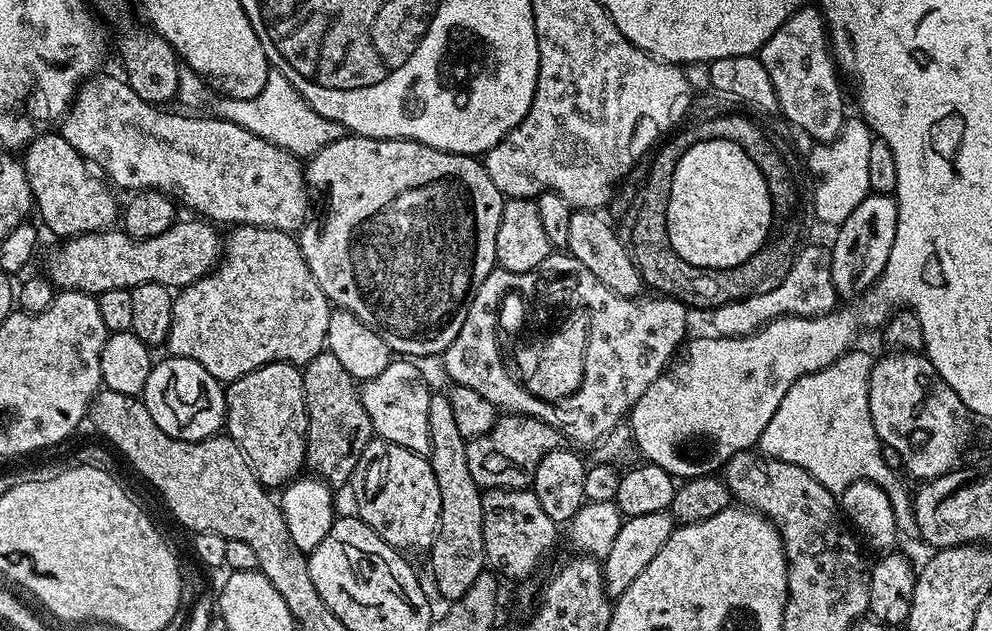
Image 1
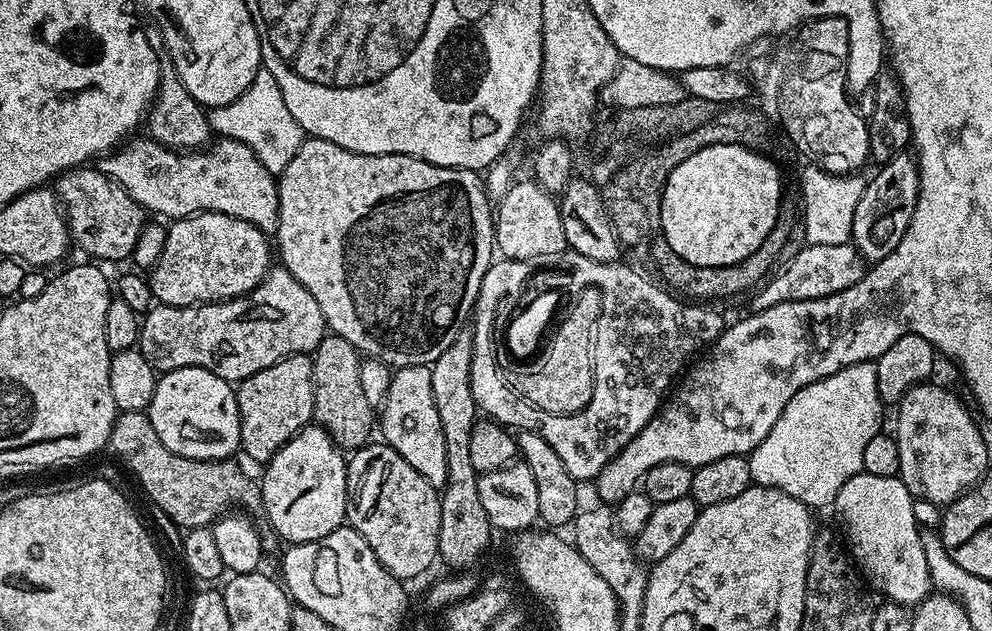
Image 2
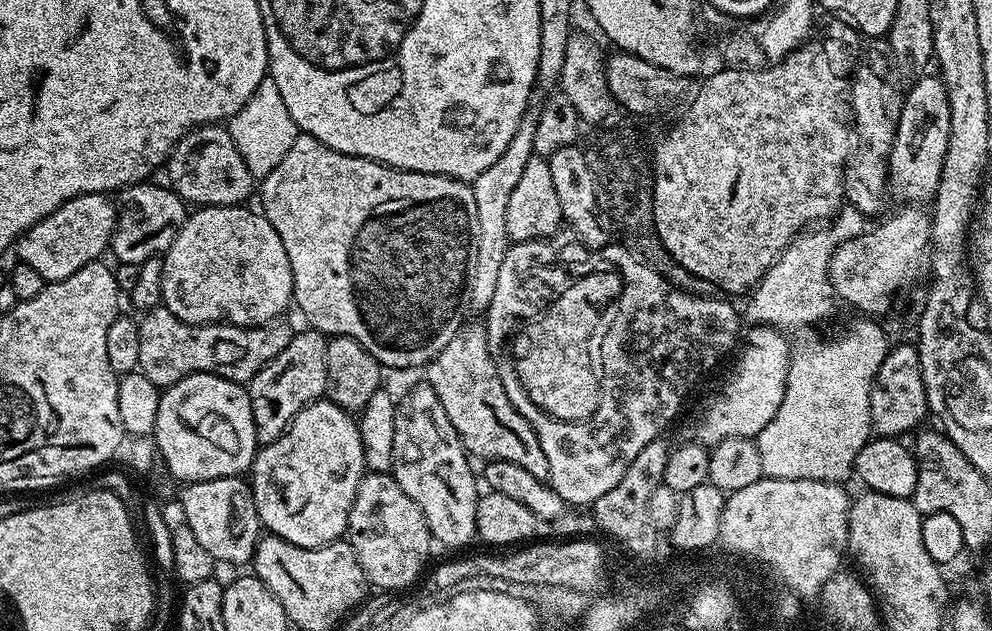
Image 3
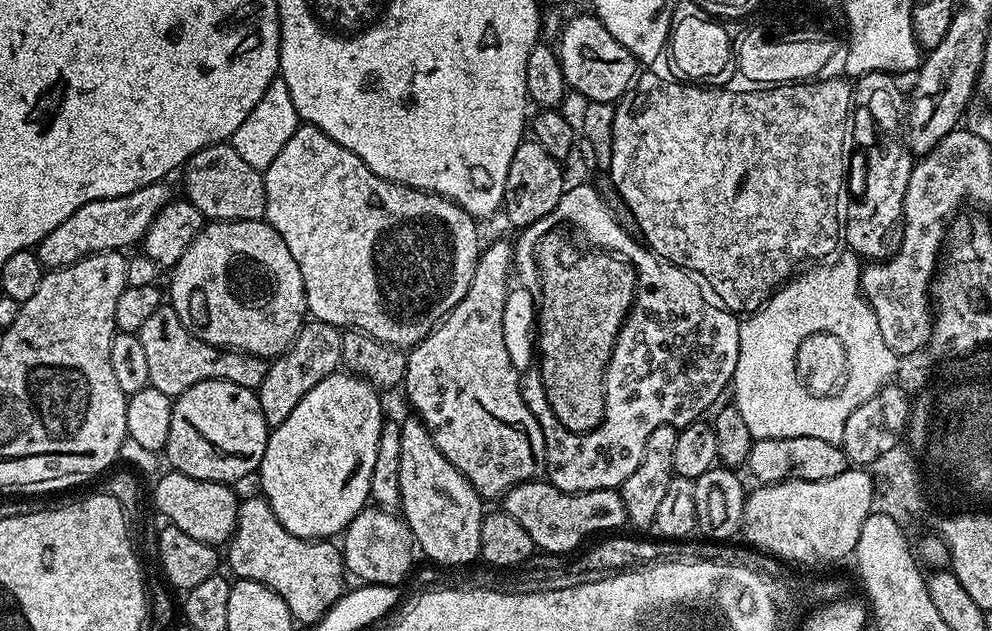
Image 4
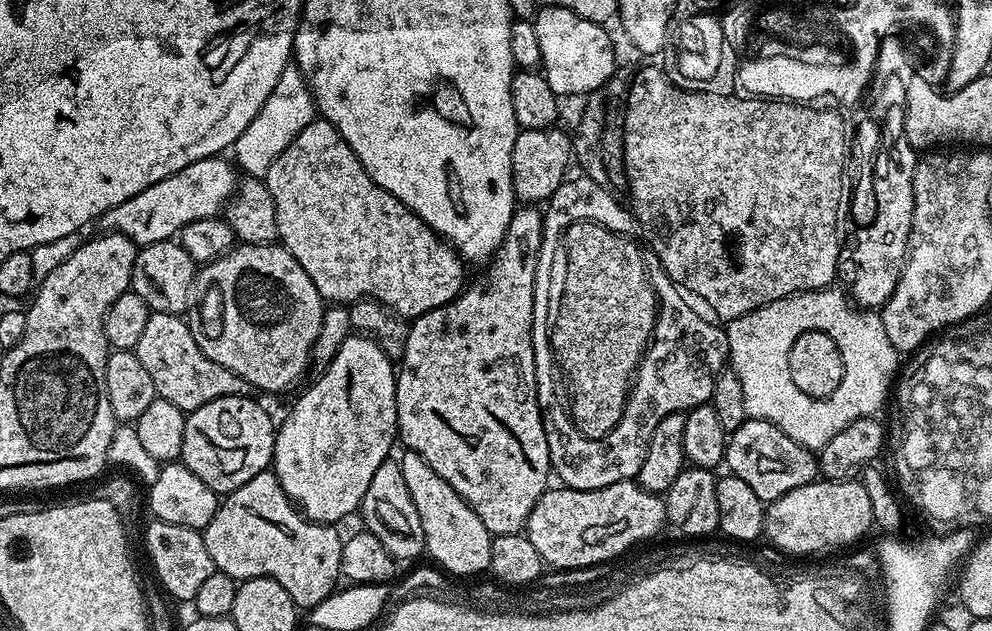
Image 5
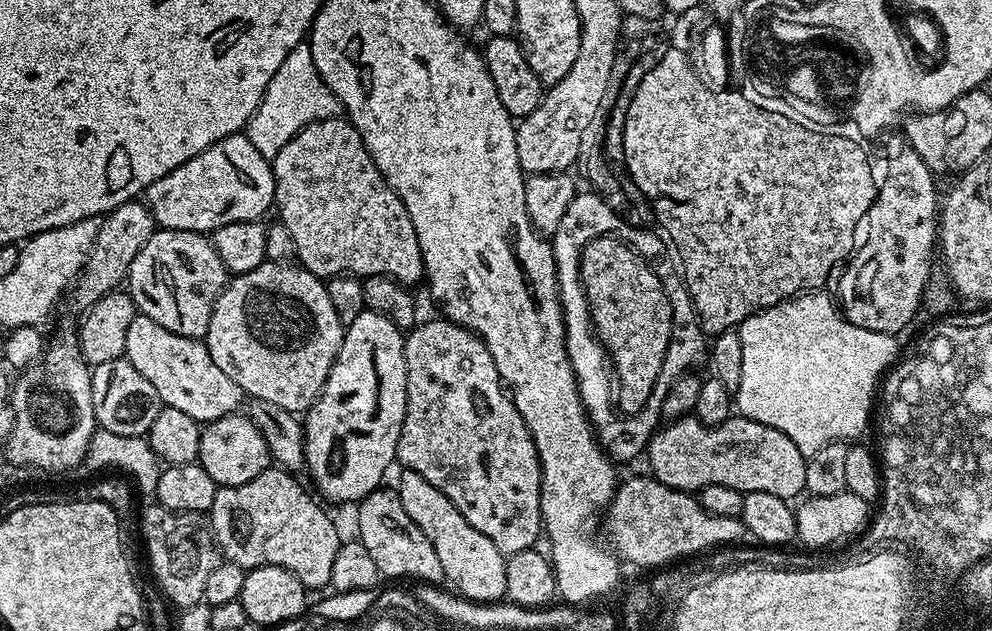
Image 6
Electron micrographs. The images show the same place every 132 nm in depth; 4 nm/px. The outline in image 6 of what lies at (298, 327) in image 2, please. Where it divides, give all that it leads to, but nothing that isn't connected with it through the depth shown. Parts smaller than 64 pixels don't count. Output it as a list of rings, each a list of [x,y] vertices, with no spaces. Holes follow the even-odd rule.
[[[138,314],[134,318],[134,322],[130,322],[130,331],[126,334],[124,356],[132,363],[134,370],[138,370],[138,374],[142,374],[142,378],[147,378],[150,386],[154,386],[154,390],[158,390],[161,405],[174,410],[182,410],[182,414],[190,414],[190,418],[195,420],[211,422],[223,416],[231,416],[239,413],[245,403],[246,397],[242,386],[238,386],[238,382],[234,382],[234,378],[229,378],[215,364],[214,358],[210,358],[210,350],[203,339],[191,340],[174,334],[170,330],[166,330],[166,326],[158,326],[158,322],[154,322],[148,316]]]

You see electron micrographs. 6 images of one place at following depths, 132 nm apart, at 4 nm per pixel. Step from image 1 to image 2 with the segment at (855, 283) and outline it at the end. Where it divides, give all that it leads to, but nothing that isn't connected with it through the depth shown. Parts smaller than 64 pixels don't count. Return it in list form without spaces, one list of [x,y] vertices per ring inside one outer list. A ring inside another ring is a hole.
[[[911,155],[896,156],[890,162],[879,165],[865,183],[864,193],[858,201],[858,210],[854,210],[851,245],[864,257],[865,261],[875,262],[886,258],[902,242],[902,234],[914,218],[914,206],[920,197],[920,179],[916,161]]]

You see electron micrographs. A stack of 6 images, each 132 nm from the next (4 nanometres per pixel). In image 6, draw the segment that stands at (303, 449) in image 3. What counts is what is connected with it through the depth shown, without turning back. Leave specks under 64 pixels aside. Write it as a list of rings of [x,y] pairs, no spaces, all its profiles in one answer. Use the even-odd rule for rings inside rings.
[[[366,310],[346,325],[338,358],[326,378],[324,388],[302,420],[306,472],[316,483],[315,491],[340,504],[359,502],[385,483],[384,475],[396,460],[398,438],[406,418],[405,333],[390,318]]]

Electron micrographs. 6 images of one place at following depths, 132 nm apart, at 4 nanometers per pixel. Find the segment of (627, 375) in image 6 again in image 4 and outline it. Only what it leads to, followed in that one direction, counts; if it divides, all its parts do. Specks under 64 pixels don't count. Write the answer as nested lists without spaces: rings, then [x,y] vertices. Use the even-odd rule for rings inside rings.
[[[561,234],[548,236],[546,243],[535,249],[535,267],[540,267],[540,290],[538,289],[538,371],[544,393],[548,399],[550,411],[572,432],[591,432],[597,428],[604,417],[604,372],[608,369],[608,362],[612,357],[612,345],[616,339],[617,324],[628,319],[633,303],[638,295],[638,273],[631,263],[623,256],[615,255],[610,251],[584,250],[584,253],[572,252],[568,240]]]

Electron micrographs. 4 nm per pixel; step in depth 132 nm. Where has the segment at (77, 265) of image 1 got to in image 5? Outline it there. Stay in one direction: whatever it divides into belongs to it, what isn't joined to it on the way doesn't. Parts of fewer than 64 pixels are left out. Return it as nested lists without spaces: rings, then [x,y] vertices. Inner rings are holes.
[[[279,242],[275,244],[237,243],[226,255],[219,256],[217,260],[211,260],[197,271],[188,295],[186,319],[188,328],[194,334],[194,342],[198,342],[198,346],[202,350],[202,354],[206,354],[206,358],[218,362],[218,366],[226,366],[226,370],[234,370],[234,374],[246,378],[246,382],[250,382],[253,389],[260,391],[261,388],[264,392],[280,392],[283,388],[290,387],[304,371],[309,371],[314,338],[318,338],[325,307],[326,301],[318,294],[314,282],[310,282],[310,274],[306,274],[306,270],[302,270],[302,266],[298,266],[298,262],[285,250],[283,244]]]

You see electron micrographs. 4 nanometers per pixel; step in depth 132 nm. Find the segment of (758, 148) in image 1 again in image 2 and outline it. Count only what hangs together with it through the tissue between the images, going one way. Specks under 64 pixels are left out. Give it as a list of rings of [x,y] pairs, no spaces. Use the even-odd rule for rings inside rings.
[[[784,220],[784,224],[780,224],[780,232],[770,230],[770,234],[764,239],[762,246],[758,246],[758,250],[754,250],[754,254],[750,254],[746,258],[742,258],[742,262],[734,262],[730,266],[694,266],[690,262],[686,262],[686,258],[674,254],[674,250],[670,250],[670,242],[666,242],[662,238],[653,239],[650,260],[653,265],[656,263],[656,268],[660,271],[661,278],[659,277],[659,279],[677,297],[687,298],[692,302],[716,302],[712,300],[752,292],[769,279],[768,264],[772,264],[772,256],[776,256],[776,252],[780,252],[780,244],[784,244],[784,232],[788,232],[788,220]]]

